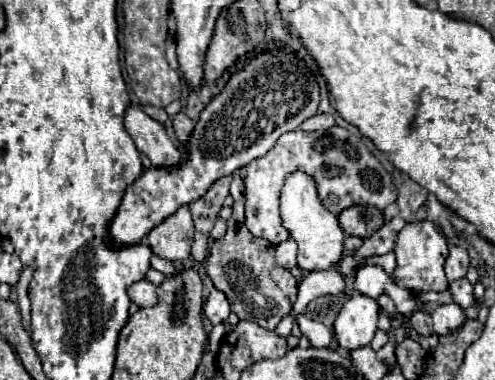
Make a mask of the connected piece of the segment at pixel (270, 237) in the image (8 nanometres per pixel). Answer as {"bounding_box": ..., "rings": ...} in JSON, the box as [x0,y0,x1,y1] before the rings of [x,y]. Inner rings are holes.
{"bounding_box":[246,126,398,244],"rings":[[[332,126],[328,130],[316,130],[316,132],[304,132],[304,130],[292,130],[292,132],[286,132],[278,138],[276,146],[262,158],[256,158],[252,160],[252,164],[246,166],[246,226],[248,230],[254,234],[254,236],[262,236],[266,238],[270,244],[280,244],[284,240],[290,238],[288,230],[282,226],[282,220],[280,220],[280,190],[282,190],[282,184],[286,180],[288,174],[292,172],[306,172],[308,176],[312,176],[316,180],[316,192],[324,204],[324,208],[328,208],[332,214],[340,214],[342,210],[350,208],[350,206],[376,206],[378,210],[384,212],[386,206],[394,204],[396,198],[398,198],[398,192],[396,192],[396,186],[390,178],[390,174],[386,172],[386,168],[374,158],[374,154],[368,150],[368,146],[362,142],[360,136],[354,136],[350,134],[346,128],[340,128],[340,126]]]}

